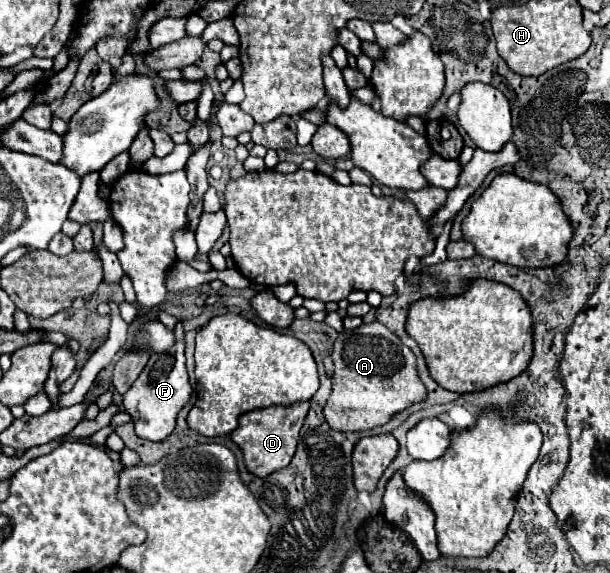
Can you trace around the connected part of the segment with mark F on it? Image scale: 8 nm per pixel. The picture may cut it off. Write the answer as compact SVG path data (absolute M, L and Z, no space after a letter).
M181 341L181 343L175 343L175 355L169 355L169 353L157 353L157 355L153 355L151 363L147 363L147 367L135 379L135 383L131 385L131 389L123 395L123 407L133 417L135 433L141 439L155 441L155 443L165 441L173 433L173 429L175 429L177 413L191 399L193 387L191 387L189 377L187 377L183 349L185 349L185 345Z

